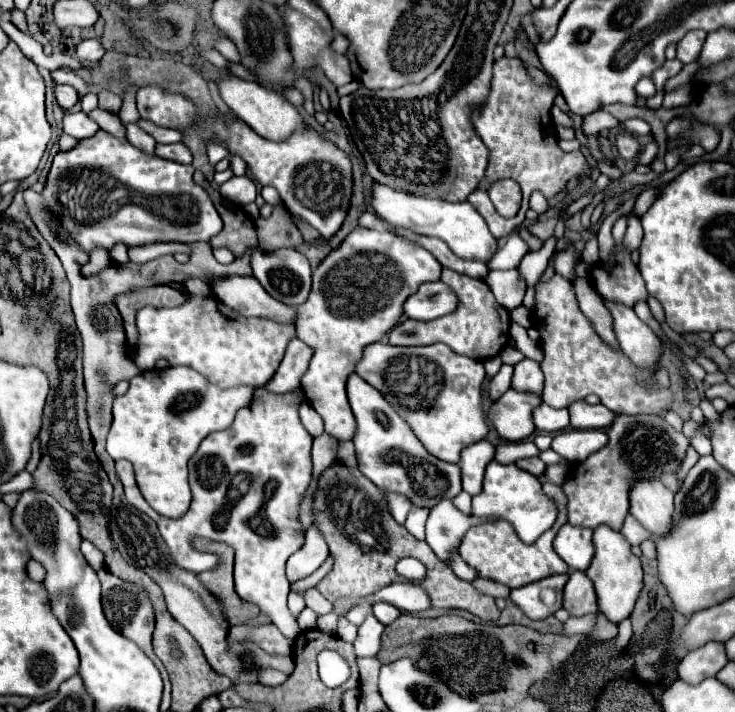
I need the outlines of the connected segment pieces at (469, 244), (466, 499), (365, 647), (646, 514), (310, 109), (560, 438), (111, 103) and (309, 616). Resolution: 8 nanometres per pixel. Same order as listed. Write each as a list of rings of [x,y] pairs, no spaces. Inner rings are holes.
[[[373,184],[371,188],[371,206],[381,216],[385,222],[409,228],[413,232],[419,232],[423,236],[435,236],[441,238],[443,242],[449,244],[449,248],[467,260],[491,260],[497,240],[491,236],[485,220],[481,220],[481,214],[469,204],[469,202],[445,202],[445,200],[435,200],[427,196],[413,196],[409,192],[393,190],[385,184]]]
[[[461,492],[459,496],[455,496],[453,498],[453,504],[463,512],[463,514],[469,514],[471,516],[471,494],[467,494],[467,492]]]
[[[369,616],[365,622],[359,626],[359,634],[355,640],[355,654],[357,656],[377,656],[381,650],[381,634],[385,626],[375,618]]]
[[[639,480],[631,490],[631,514],[661,538],[673,528],[673,492],[659,480]]]
[[[299,77],[294,84],[294,87],[298,89],[304,96],[304,109],[309,115],[314,116],[315,109],[313,105],[313,89],[312,84],[305,77]]]
[[[563,430],[553,438],[551,448],[569,462],[583,462],[589,454],[607,444],[605,430]]]
[[[103,90],[103,92],[99,92],[99,108],[101,110],[107,110],[107,112],[119,112],[119,108],[121,108],[121,96],[117,96],[117,94],[113,94],[113,92],[109,92],[109,90]]]
[[[305,608],[305,610],[301,610],[299,616],[297,616],[297,624],[299,624],[299,628],[301,628],[303,632],[305,632],[305,630],[311,630],[311,628],[317,628],[317,614],[315,614],[313,610]]]

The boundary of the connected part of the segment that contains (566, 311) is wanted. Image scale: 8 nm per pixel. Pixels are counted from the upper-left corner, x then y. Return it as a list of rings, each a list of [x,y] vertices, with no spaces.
[[[555,274],[549,282],[537,284],[531,320],[541,334],[545,404],[553,408],[567,408],[589,394],[597,394],[601,404],[615,414],[659,414],[671,408],[673,392],[669,388],[647,388],[647,384],[653,382],[655,368],[637,368],[621,350],[613,350],[599,338],[591,320],[577,304],[571,280]]]

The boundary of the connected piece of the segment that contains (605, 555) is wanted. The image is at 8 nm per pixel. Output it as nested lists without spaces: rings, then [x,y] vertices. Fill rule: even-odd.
[[[609,526],[595,528],[593,544],[595,544],[595,556],[593,556],[591,566],[587,568],[587,576],[595,584],[599,610],[611,622],[619,624],[623,618],[627,618],[631,614],[631,610],[633,610],[633,606],[637,602],[637,596],[639,596],[639,592],[643,588],[641,560],[631,552],[631,544],[623,538],[623,534],[609,528]]]

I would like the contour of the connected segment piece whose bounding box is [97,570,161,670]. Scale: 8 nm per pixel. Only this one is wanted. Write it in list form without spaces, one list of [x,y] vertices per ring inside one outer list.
[[[99,570],[99,580],[101,580],[101,586],[103,586],[103,610],[105,610],[105,616],[109,622],[113,622],[111,626],[115,630],[119,630],[121,634],[133,638],[133,642],[137,642],[137,646],[159,666],[161,670],[161,662],[155,658],[153,654],[153,648],[151,648],[151,634],[153,634],[153,628],[155,628],[155,614],[153,614],[153,606],[151,606],[151,600],[149,600],[149,594],[145,592],[143,586],[139,584],[133,584],[133,582],[127,582],[127,580],[121,580],[117,576],[113,576],[111,572],[107,570]]]

